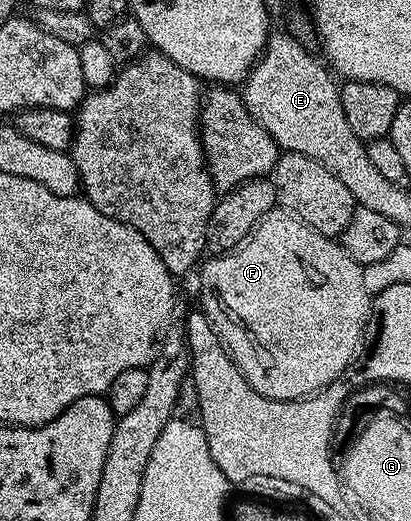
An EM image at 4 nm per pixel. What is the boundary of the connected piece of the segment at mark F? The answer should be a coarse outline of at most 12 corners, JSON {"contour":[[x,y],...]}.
{"contour":[[282,207],[204,260],[207,314],[248,383],[340,380],[363,269]]}

